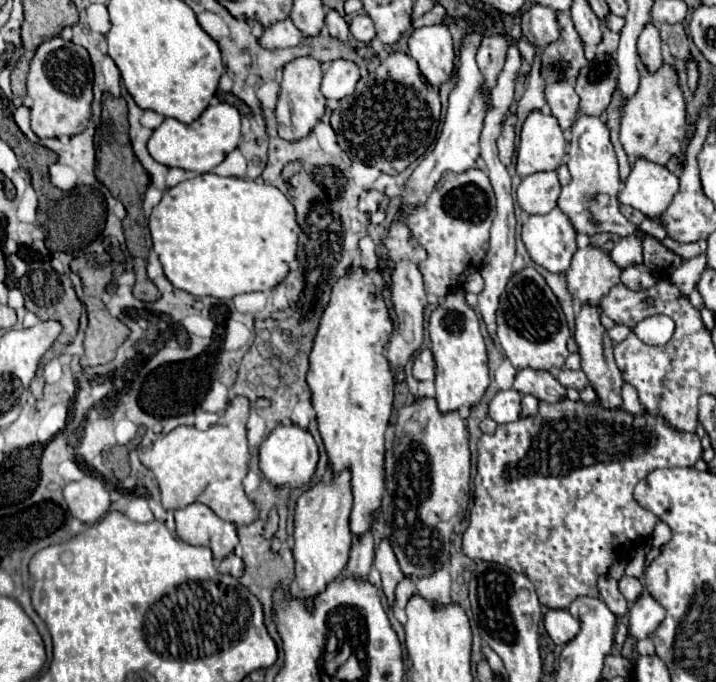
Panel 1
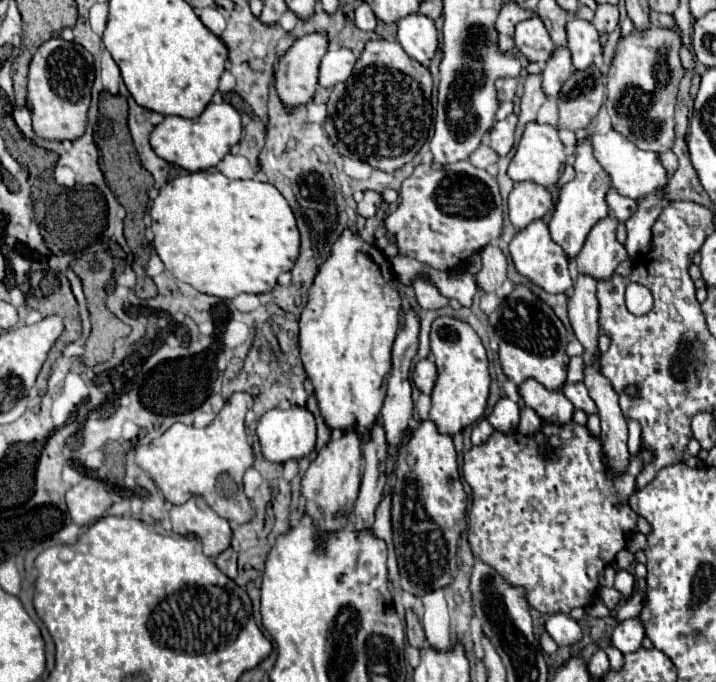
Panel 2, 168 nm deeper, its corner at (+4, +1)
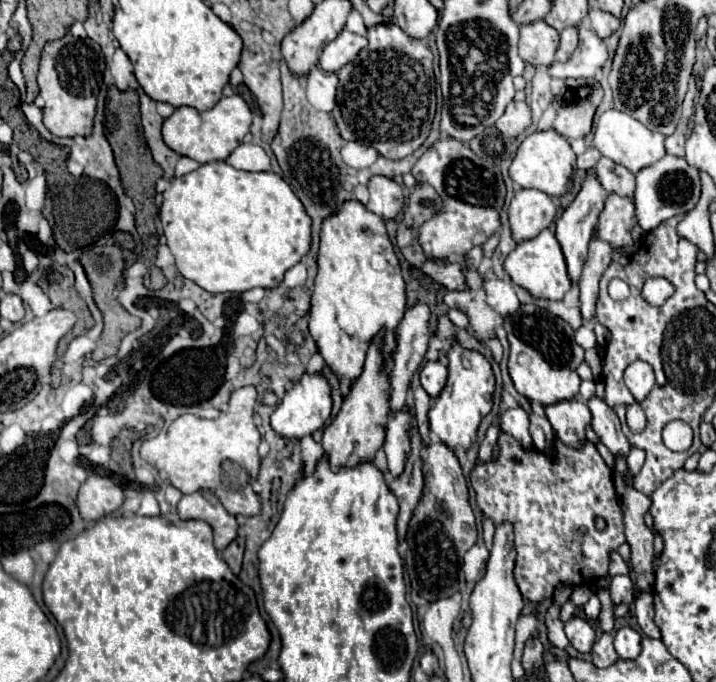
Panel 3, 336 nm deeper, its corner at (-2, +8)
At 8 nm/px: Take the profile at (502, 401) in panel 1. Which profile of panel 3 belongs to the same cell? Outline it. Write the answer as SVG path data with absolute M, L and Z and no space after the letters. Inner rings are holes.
M518 406L514 410L508 410L506 414L500 416L500 426L506 434L514 436L524 448L534 448L532 444L532 436L530 436L530 422L528 422L528 414Z

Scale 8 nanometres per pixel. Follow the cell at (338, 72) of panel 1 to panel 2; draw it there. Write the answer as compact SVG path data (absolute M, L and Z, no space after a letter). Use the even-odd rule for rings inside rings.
M328 49L320 63L320 85L330 89L336 83L344 83L352 75L356 57L350 49Z

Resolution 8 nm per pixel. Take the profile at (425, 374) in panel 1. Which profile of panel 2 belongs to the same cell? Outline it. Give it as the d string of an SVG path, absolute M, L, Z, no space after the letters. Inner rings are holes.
M430 359L418 361L414 367L414 373L412 373L412 381L422 393L430 393L434 387L434 381L436 381L436 365Z

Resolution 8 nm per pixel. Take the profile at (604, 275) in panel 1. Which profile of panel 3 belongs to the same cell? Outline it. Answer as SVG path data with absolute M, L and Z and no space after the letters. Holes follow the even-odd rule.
M608 194L604 210L598 216L598 238L610 242L618 252L620 248L626 248L632 254L634 240L630 236L630 230L636 222L634 200L618 194Z

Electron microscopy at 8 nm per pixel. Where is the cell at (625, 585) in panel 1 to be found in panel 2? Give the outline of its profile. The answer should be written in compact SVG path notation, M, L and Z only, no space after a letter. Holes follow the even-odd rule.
M602 587L602 589L600 589L600 597L602 597L602 601L604 601L612 611L614 611L614 609L618 607L618 603L622 601L622 599L620 599L620 591L616 591L614 587Z

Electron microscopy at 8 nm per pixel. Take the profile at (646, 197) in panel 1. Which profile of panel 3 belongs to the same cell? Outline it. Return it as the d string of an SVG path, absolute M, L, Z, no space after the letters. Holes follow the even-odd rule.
M606 110L600 120L598 120L598 126L594 130L594 140L592 144L602 152L602 156L606 158L612 158L614 162L626 166L630 172L638 172L654 162L658 162L664 154L666 154L666 148L664 148L664 136L660 132L652 132L648 130L642 122L634 120L630 114L622 112L622 110Z

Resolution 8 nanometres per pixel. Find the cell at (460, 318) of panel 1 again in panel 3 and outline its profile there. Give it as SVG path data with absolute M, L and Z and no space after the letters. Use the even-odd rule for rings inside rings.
M458 344L448 352L448 384L442 394L434 400L434 406L428 412L430 430L438 436L442 444L448 448L464 448L468 450L476 442L476 432L482 418L492 410L492 394L494 394L494 374L490 362L472 350L464 350Z

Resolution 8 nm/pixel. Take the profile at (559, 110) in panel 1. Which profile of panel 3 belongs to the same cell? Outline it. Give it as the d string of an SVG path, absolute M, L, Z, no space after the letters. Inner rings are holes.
M566 28L560 32L560 48L556 52L556 60L558 62L566 62L572 56L572 50L576 50L578 46L578 28Z

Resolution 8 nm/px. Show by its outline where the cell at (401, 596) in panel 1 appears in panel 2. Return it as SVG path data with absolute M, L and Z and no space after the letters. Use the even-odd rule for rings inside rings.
M406 609L404 617L406 617L406 635L408 635L410 645L414 645L414 647L426 647L428 641L424 637L424 631L422 631L418 615L412 609Z

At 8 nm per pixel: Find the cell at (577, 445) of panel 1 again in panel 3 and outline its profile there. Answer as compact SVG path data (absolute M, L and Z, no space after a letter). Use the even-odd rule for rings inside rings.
M502 434L498 438L498 444L502 448L500 458L488 464L476 464L470 474L470 482L476 490L476 502L484 516L492 518L494 524L506 520L514 524L518 550L514 578L522 596L538 604L544 598L552 598L558 584L580 586L606 576L610 552L622 546L626 542L626 536L620 504L612 504L610 468L604 464L596 446L592 442L586 442L582 448L568 448L560 440L556 440L556 458L548 458L538 450L522 448L510 434ZM596 516L602 516L608 522L604 532L596 530Z

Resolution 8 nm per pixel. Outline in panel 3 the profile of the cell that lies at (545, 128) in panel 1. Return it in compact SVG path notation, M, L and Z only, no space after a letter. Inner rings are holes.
M554 130L534 132L520 144L510 166L510 178L520 188L536 188L540 192L546 192L548 196L564 196L568 192L575 166L576 154L572 152L566 138L562 138Z

